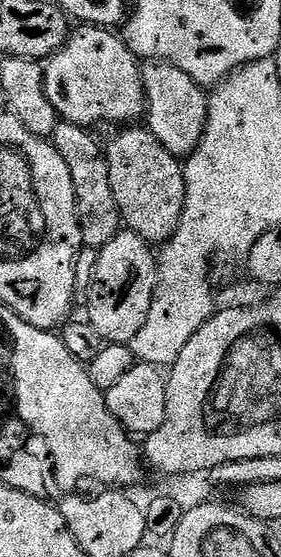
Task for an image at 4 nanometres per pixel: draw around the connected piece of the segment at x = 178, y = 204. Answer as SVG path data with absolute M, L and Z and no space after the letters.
M132 125L117 131L120 132L106 143L106 154L110 169L110 189L114 189L114 201L118 201L123 226L142 237L149 245L163 245L178 229L186 201L186 181L181 160L169 153L166 145L162 145L162 141L158 141L158 137L154 137L143 126Z

